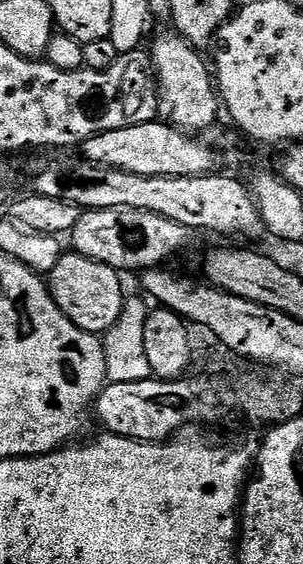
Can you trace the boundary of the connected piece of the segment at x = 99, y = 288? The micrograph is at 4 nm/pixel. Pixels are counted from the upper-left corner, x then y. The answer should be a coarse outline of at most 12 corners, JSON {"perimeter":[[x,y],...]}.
{"perimeter":[[67,251],[50,297],[80,330],[122,317],[123,277]]}

